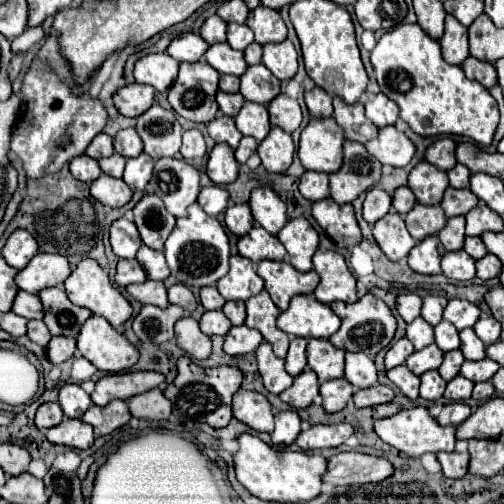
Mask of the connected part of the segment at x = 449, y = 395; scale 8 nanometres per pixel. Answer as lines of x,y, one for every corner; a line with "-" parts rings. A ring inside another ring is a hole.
457,375
455,379
451,379
447,383
443,397
447,401
467,401
471,397
471,391
473,391
473,383
469,379
465,379
463,375

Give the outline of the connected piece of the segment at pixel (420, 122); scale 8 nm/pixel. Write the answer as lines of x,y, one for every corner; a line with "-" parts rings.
399,25
387,31
371,51
375,79
381,93
395,101
401,109
401,119
421,137
465,135
481,145
491,145
499,125
497,101
481,85
465,77
461,67
449,65
441,57
439,41
431,39
415,25

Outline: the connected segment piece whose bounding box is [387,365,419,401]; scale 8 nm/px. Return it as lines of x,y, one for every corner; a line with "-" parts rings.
405,365
387,371
387,377
401,389
401,393
405,397
409,397
413,401
419,397
419,377
413,375

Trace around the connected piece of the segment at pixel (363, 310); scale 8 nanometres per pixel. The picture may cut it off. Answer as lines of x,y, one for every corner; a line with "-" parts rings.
365,295
357,303
335,301
335,303
331,303
331,309
341,319
339,331
333,333
331,339
329,339
337,349
343,349
343,351
363,351
363,353
367,353
373,359
381,349
385,349
393,341
397,323
395,323
395,317
393,317
391,309
379,297

